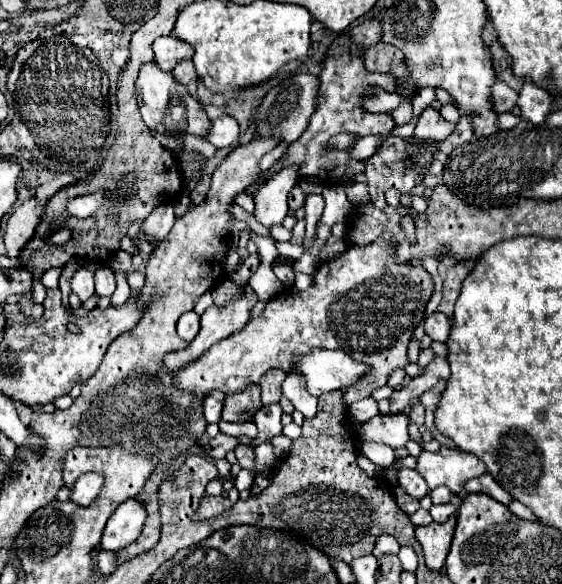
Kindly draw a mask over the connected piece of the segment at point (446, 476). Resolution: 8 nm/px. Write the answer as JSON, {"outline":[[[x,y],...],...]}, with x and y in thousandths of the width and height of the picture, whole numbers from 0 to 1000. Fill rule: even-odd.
{"outline":[[[785,765],[778,776],[753,772],[742,783],[742,807],[756,817],[763,837],[792,830],[802,844],[824,844],[835,820],[867,810],[863,793],[824,769]]]}

